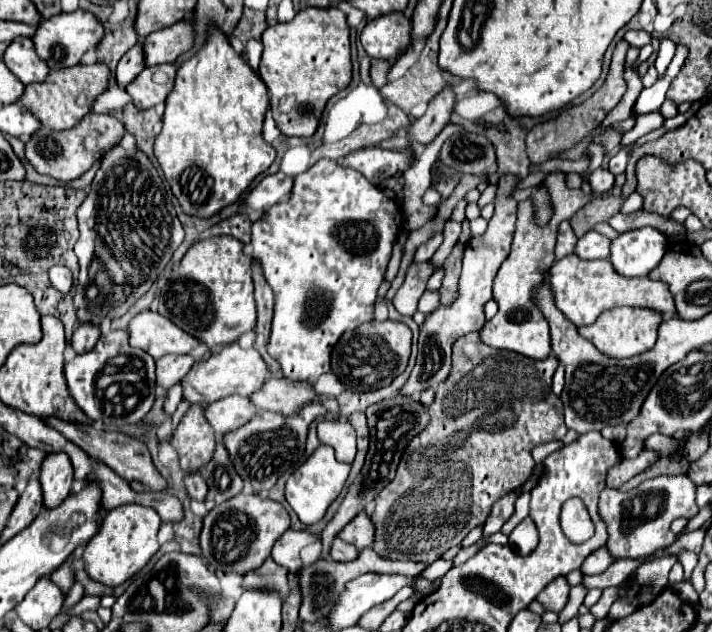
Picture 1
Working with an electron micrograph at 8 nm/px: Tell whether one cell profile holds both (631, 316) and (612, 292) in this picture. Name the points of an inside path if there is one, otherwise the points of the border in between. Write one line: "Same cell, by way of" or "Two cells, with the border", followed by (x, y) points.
Two cells, with the border (578, 328), (592, 325), (605, 311), (616, 309), (617, 307), (644, 307), (660, 311), (663, 314)

